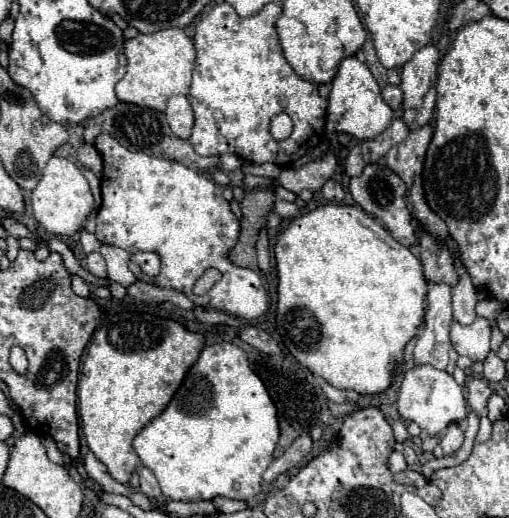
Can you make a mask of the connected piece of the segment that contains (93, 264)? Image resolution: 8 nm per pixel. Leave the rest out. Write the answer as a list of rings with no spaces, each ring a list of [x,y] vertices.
[[[99,251],[89,253],[87,255],[87,269],[97,275],[97,277],[107,277],[107,267],[105,267],[105,259],[101,257]]]

